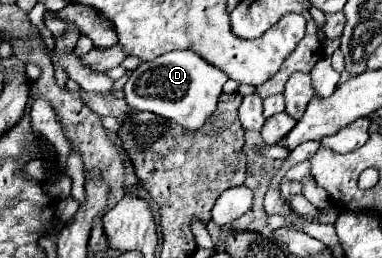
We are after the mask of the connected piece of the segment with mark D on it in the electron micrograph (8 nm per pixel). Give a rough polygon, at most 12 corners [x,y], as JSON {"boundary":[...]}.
{"boundary":[[193,50],[143,62],[123,92],[199,130],[229,78]]}

